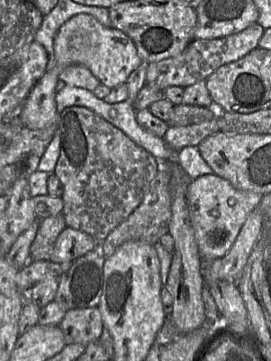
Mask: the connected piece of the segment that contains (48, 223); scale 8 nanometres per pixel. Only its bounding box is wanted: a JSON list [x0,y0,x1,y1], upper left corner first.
[30,213,66,261]

